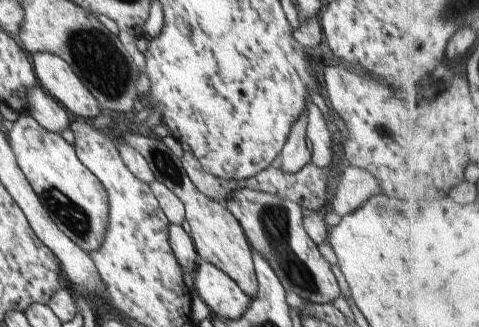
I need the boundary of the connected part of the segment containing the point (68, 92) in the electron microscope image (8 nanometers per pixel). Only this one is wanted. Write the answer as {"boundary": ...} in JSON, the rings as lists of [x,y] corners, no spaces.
{"boundary":[[[37,52],[32,57],[40,86],[59,103],[63,103],[67,111],[70,109],[73,115],[85,120],[103,112],[83,80],[75,75],[64,59],[51,52]]]}

